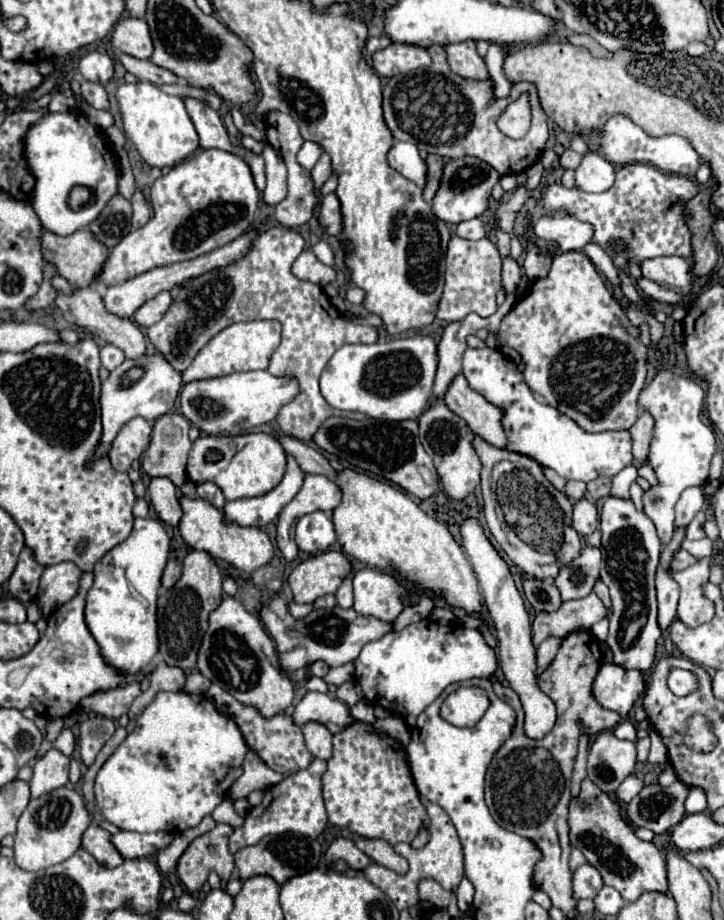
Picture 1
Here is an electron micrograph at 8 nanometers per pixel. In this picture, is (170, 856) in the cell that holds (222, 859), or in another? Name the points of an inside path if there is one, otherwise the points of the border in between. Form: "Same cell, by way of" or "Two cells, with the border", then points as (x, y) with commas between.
Two cells, with the border (176, 872), (177, 863), (181, 855), (187, 850), (187, 847), (197, 837), (212, 831), (218, 824)

